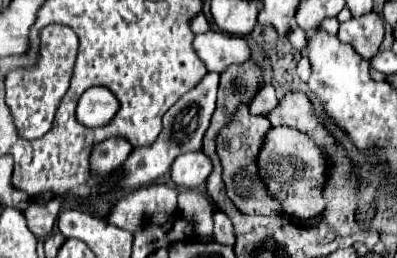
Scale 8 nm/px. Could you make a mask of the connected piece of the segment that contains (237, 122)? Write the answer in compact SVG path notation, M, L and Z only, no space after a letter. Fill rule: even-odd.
M242 105L242 107L238 107L238 111L230 119L230 123L224 125L218 133L216 153L224 167L222 177L226 183L226 191L228 191L228 197L234 201L234 205L242 213L250 213L250 215L280 215L282 213L282 205L266 193L266 187L260 181L258 169L256 169L256 155L258 155L258 149L260 149L262 139L268 129L270 129L270 121L266 117L252 115L248 111L248 107Z

